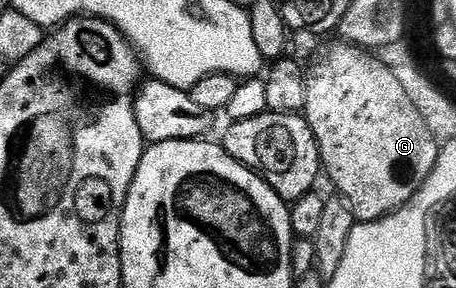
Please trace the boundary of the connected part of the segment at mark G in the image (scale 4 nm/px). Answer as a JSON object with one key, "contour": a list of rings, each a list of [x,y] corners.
{"contour":[[[345,42],[337,43],[338,44],[324,45],[323,48],[311,58],[310,68],[308,64],[308,67],[305,69],[308,98],[306,99],[304,115],[318,143],[325,175],[330,177],[337,191],[341,193],[341,195],[346,196],[348,202],[352,202],[355,221],[365,222],[367,220],[379,220],[380,217],[386,216],[390,212],[395,212],[398,208],[403,208],[403,206],[422,189],[422,183],[432,174],[438,162],[440,142],[432,134],[432,130],[428,130],[428,122],[424,122],[424,118],[420,118],[420,110],[416,110],[416,106],[412,106],[412,98],[408,98],[408,94],[404,94],[404,86],[400,86],[396,74],[392,74],[392,70],[388,70],[388,66],[384,66],[384,62],[378,59],[377,55],[371,54],[367,49],[360,48],[356,44],[347,44]]]}

